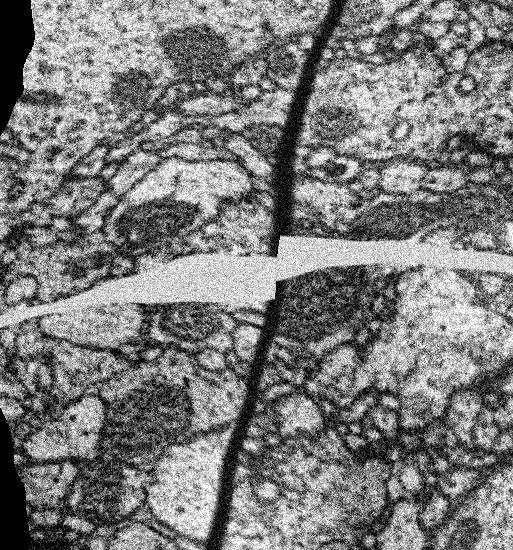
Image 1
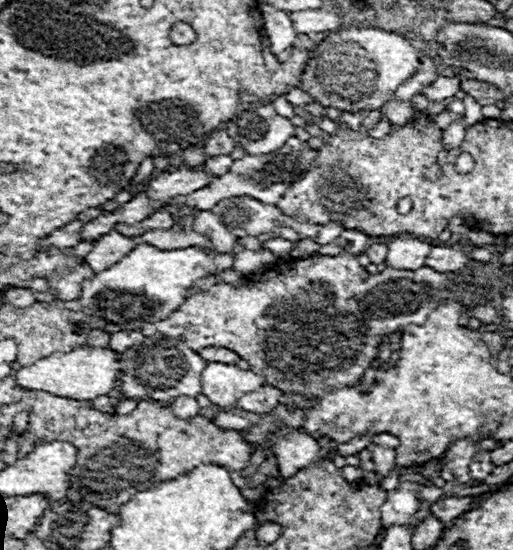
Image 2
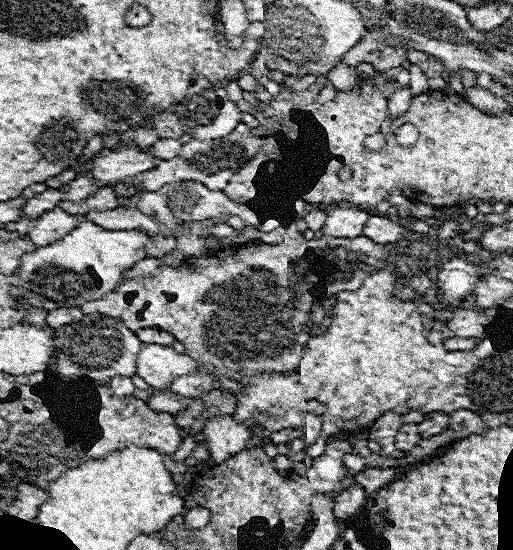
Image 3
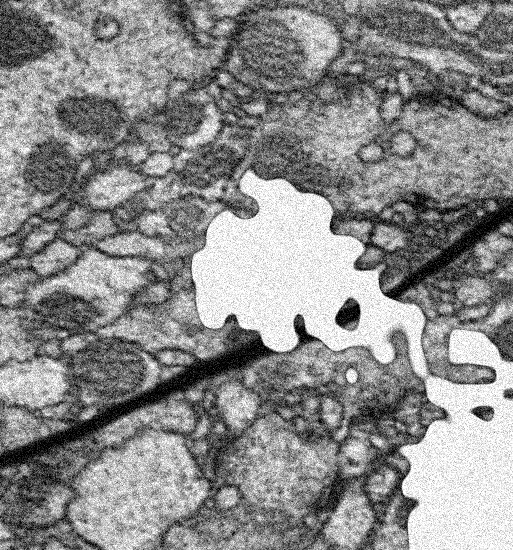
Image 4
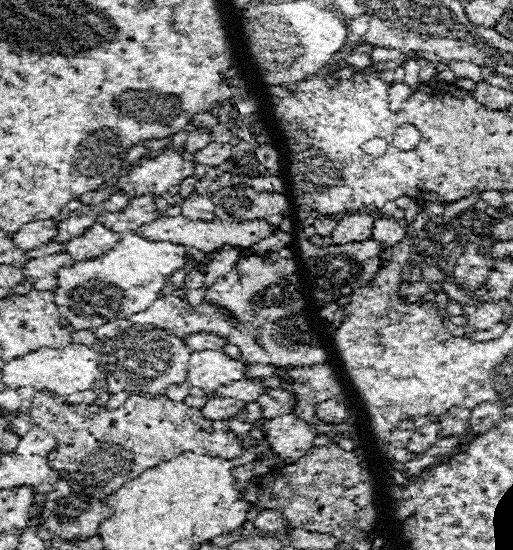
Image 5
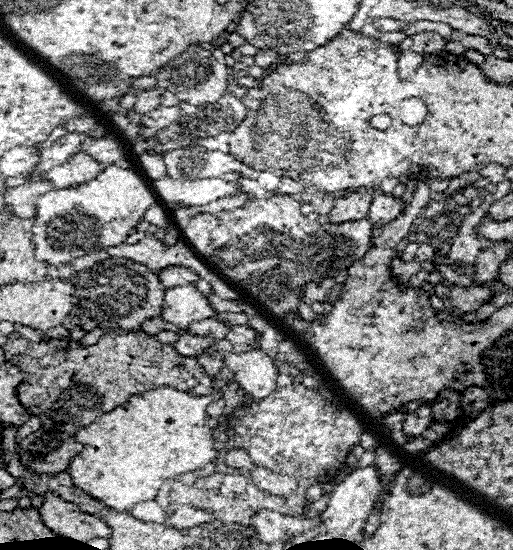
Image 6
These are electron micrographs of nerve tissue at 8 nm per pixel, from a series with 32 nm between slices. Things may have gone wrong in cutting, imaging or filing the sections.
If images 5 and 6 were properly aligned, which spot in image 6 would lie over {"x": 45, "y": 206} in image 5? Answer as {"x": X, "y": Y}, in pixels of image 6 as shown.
{"x": 33, "y": 132}

